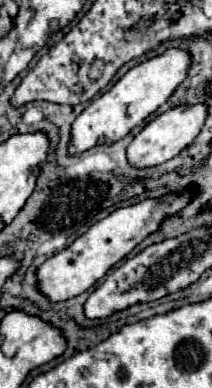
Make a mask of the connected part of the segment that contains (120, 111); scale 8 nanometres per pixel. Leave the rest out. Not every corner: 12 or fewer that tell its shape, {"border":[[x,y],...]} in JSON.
{"border":[[170,49],[132,67],[72,123],[70,155],[116,143],[186,79]]}

